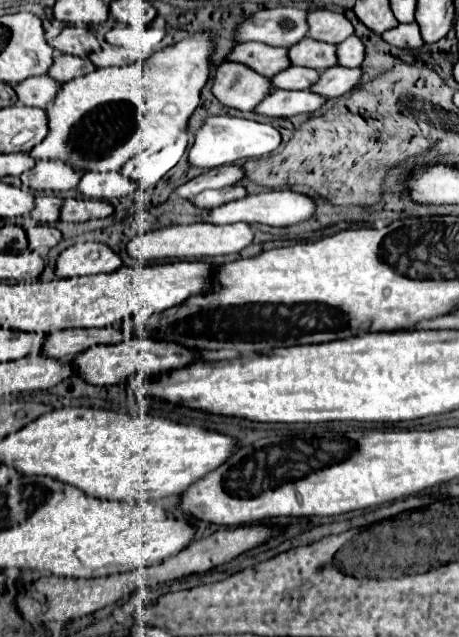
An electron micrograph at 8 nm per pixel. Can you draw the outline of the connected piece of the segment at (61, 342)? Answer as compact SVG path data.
M102 327L102 329L66 329L60 333L46 335L42 353L48 357L56 357L58 361L66 361L76 357L78 353L86 351L92 345L106 345L106 343L120 343L124 339L122 331L116 327Z

